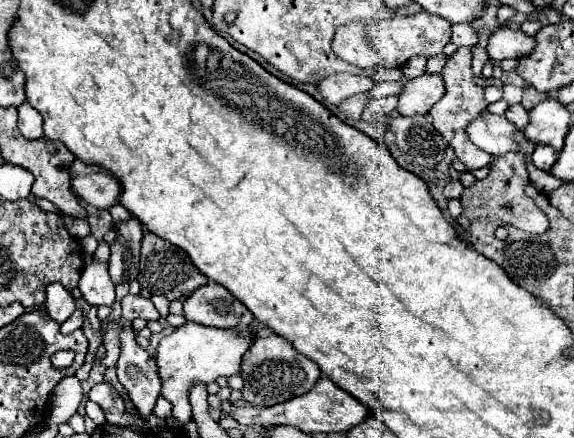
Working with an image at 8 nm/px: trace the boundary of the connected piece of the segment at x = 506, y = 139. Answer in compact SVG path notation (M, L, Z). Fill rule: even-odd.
M488 111L482 113L482 117L474 119L468 125L468 137L474 145L478 145L482 151L490 155L506 155L508 151L516 151L518 155L528 157L522 153L522 147L516 143L516 131L518 127L510 123L506 117L492 115Z

